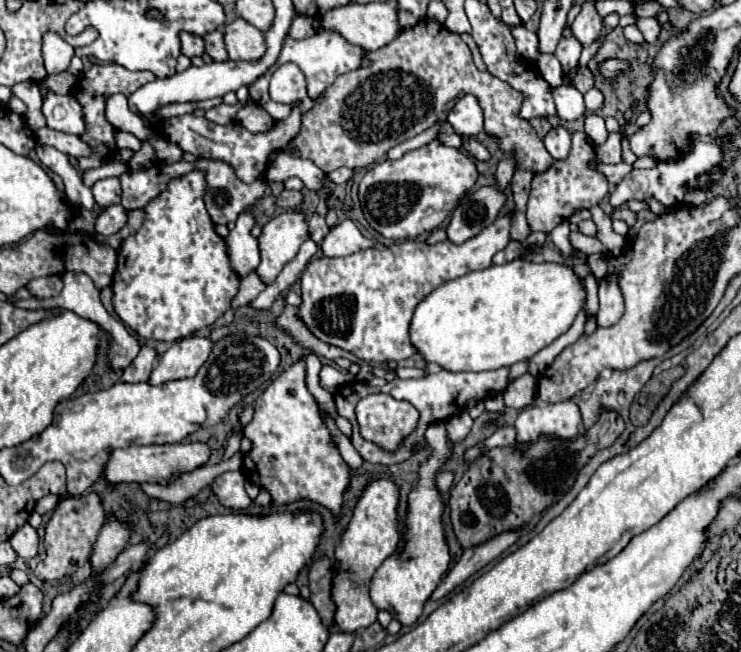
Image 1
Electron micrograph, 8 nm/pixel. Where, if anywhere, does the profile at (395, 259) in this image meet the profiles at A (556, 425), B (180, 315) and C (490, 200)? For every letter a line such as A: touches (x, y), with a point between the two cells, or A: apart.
A: apart
B: apart
C: touches (475, 234)

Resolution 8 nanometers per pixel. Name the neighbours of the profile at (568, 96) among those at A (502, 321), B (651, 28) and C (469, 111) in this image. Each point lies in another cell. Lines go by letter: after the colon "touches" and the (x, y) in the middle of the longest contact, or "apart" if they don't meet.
A: apart
B: apart
C: apart

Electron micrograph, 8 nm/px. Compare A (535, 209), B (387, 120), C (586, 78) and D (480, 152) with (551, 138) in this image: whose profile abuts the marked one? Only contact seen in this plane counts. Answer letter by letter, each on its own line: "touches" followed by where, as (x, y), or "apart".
A: touches (569, 152)
B: touches (547, 150)
C: apart
D: apart

